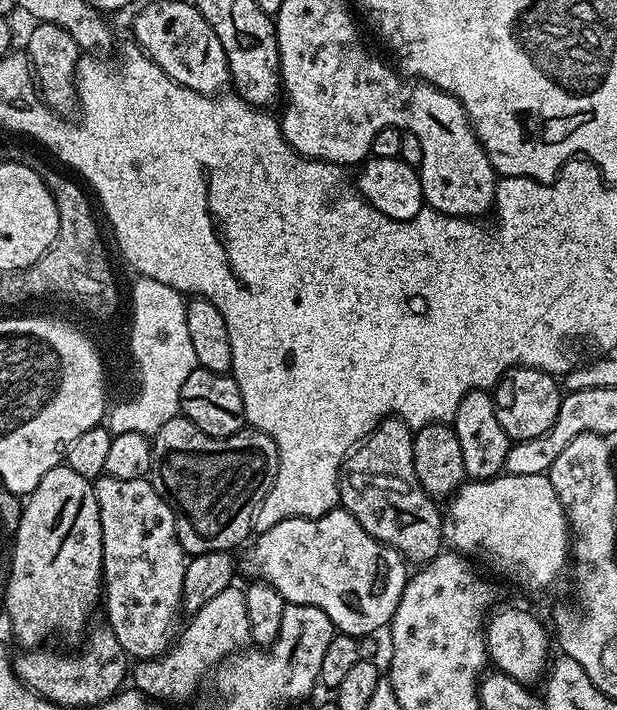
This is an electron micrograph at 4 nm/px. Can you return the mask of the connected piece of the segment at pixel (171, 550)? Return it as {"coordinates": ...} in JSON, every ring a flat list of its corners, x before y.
{"coordinates":[[102,475,96,477,94,487,98,498,98,518,102,518,102,612,104,608,108,615,107,627,112,629,114,638,122,642,122,650,126,650,129,657,140,662,157,659,177,639,176,619,182,616,182,578,186,578,188,560,176,533,176,519,151,479,123,479]]}

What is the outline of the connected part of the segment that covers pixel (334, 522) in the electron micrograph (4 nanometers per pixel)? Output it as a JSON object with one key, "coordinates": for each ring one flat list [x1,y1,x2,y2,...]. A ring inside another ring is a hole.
{"coordinates":[[337,506,320,517,291,516,276,526,263,529,255,540,256,545,244,557,239,557,239,571,245,572,248,578,265,580,287,603,318,606,322,614,330,618,333,629,347,636,372,636,379,628,387,629,391,625,402,590,408,584,409,565,398,550,366,534,366,530,358,526,358,518,351,516,344,507]]}

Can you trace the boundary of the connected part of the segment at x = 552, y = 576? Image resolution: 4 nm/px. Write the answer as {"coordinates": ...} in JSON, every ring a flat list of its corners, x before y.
{"coordinates":[[501,474,490,480,472,480,461,484,456,495,447,501,444,518,445,541,461,556,493,568,500,576,513,580,520,588,540,592,548,588,560,576,560,571,570,564,570,529,568,515,562,502,548,481,547,475,522,474,510,476]]}

